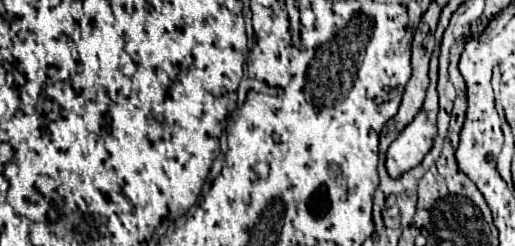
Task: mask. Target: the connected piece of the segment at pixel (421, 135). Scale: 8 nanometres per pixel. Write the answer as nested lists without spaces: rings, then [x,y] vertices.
[[[432,82],[428,88],[424,108],[388,148],[386,170],[390,178],[400,178],[404,172],[420,164],[420,160],[428,154],[428,150],[432,148],[432,140],[436,136],[436,114],[438,114],[438,92],[436,84]]]

